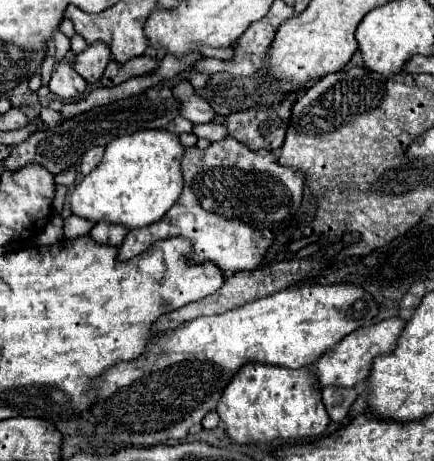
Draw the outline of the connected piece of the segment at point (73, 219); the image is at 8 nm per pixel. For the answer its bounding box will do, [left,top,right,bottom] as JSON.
[63,216,93,240]

